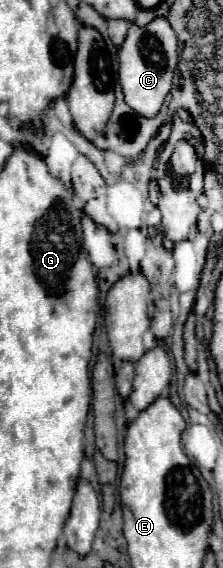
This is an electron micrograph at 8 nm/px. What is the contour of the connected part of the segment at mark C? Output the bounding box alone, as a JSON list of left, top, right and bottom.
[118,18,178,118]

